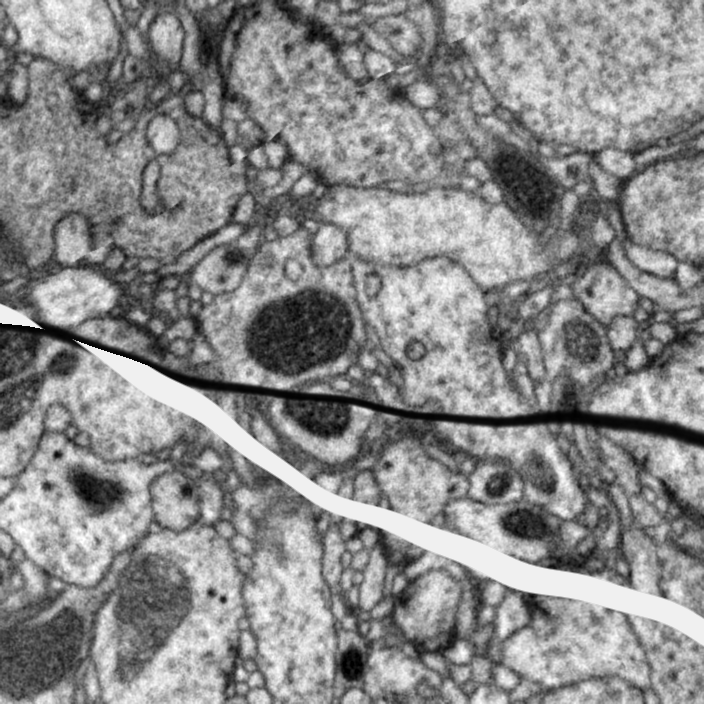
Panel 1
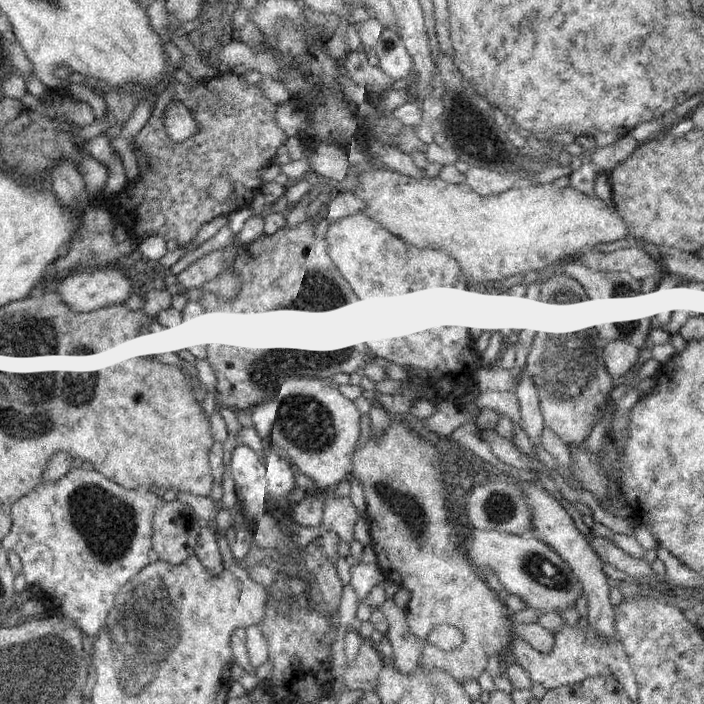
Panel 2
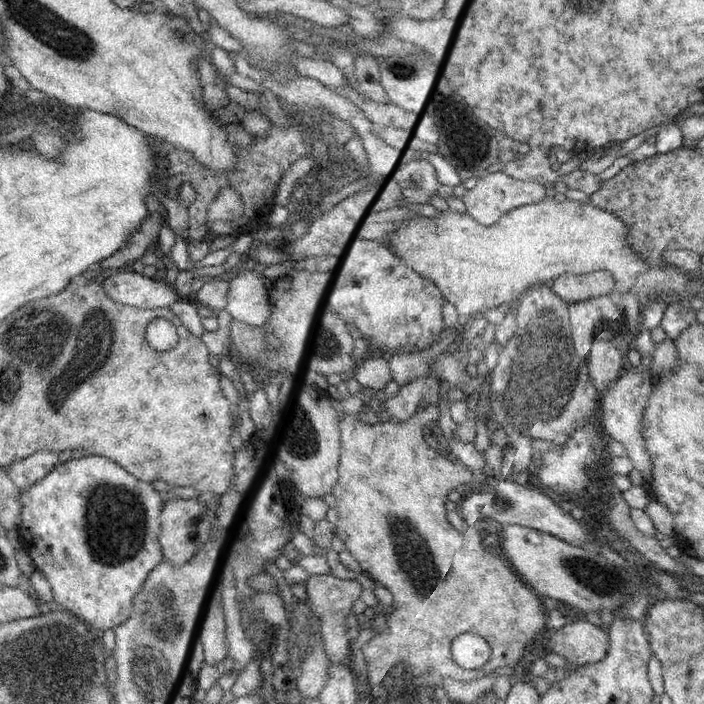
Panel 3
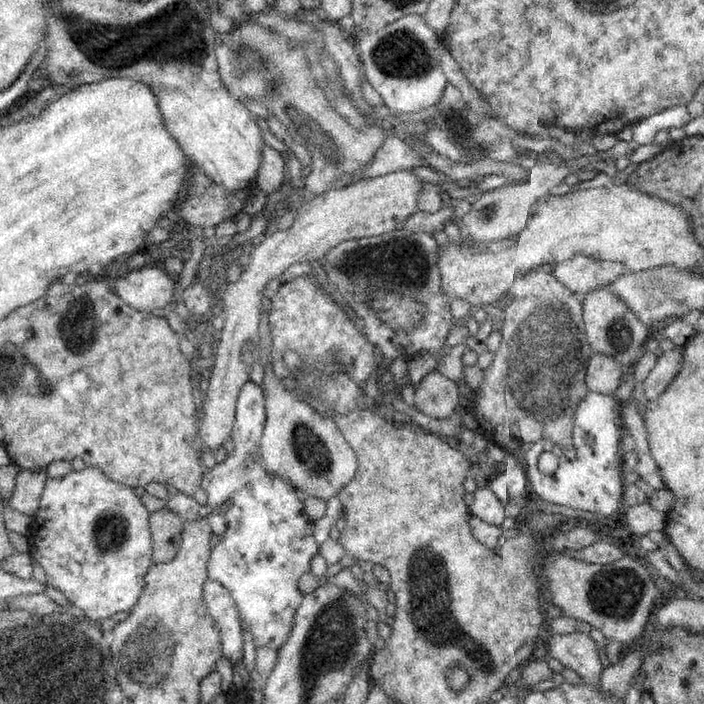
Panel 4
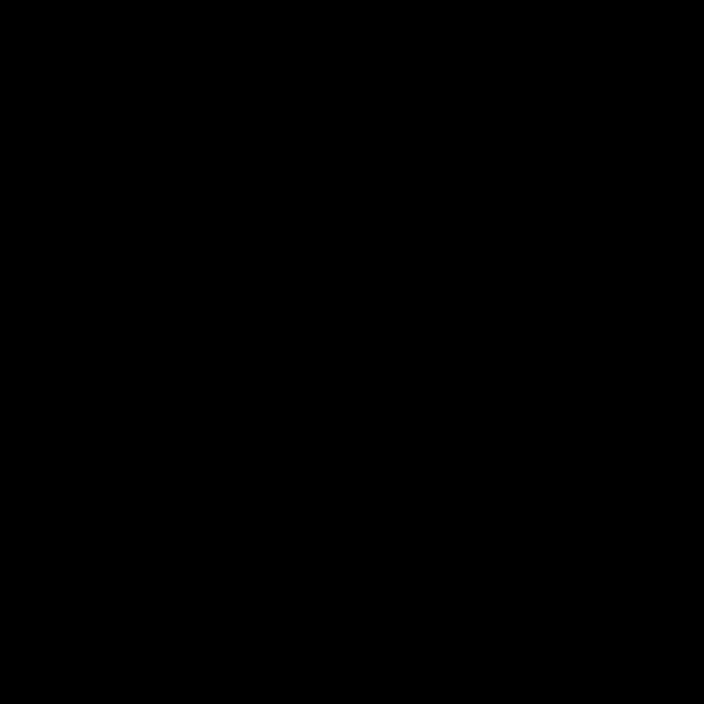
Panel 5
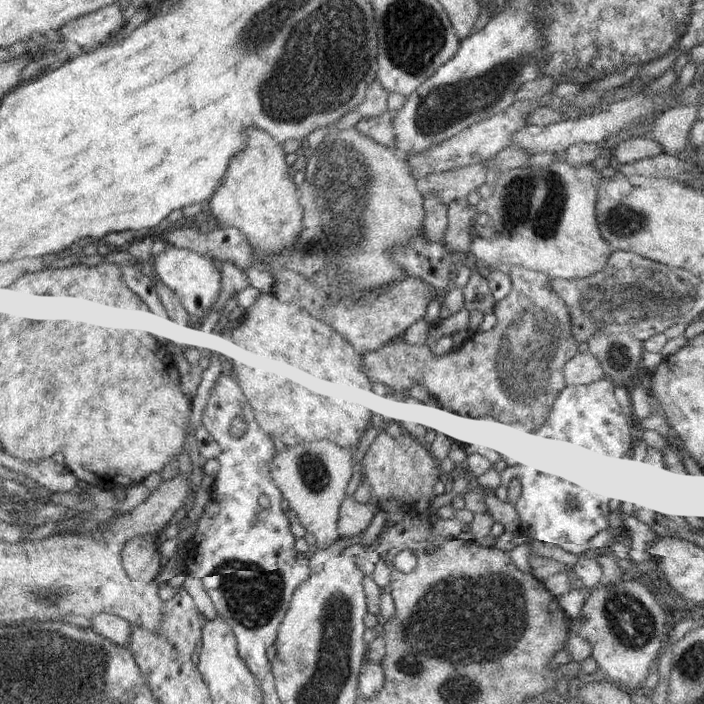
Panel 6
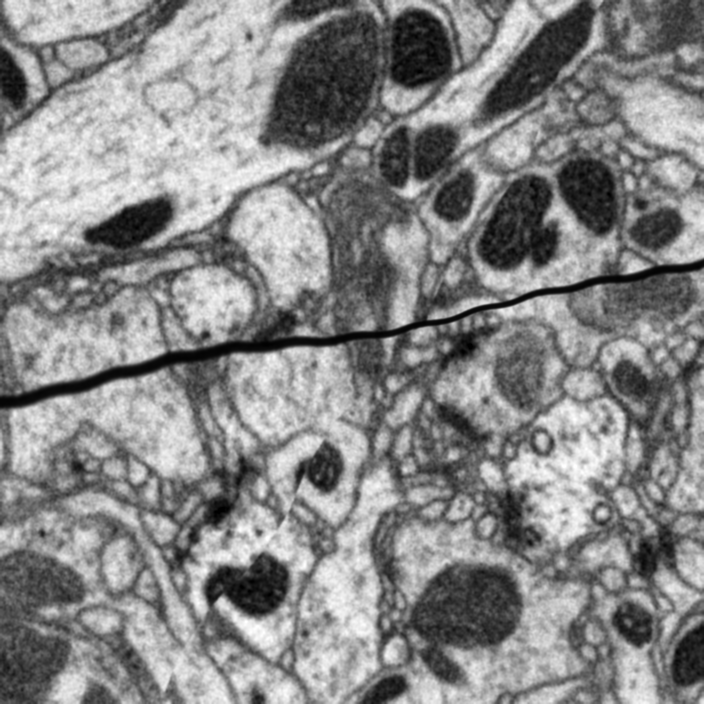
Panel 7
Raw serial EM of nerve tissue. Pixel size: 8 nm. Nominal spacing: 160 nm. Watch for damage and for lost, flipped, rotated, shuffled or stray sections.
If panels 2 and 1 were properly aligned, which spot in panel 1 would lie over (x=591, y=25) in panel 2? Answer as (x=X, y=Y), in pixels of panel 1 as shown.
(x=612, y=37)

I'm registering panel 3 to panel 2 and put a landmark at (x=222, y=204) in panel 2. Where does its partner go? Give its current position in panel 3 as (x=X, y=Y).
(x=231, y=225)

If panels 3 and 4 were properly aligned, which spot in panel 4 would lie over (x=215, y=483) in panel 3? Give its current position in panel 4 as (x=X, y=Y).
(x=196, y=485)

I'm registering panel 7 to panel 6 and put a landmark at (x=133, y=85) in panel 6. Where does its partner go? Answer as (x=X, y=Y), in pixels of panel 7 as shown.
(x=118, y=112)

